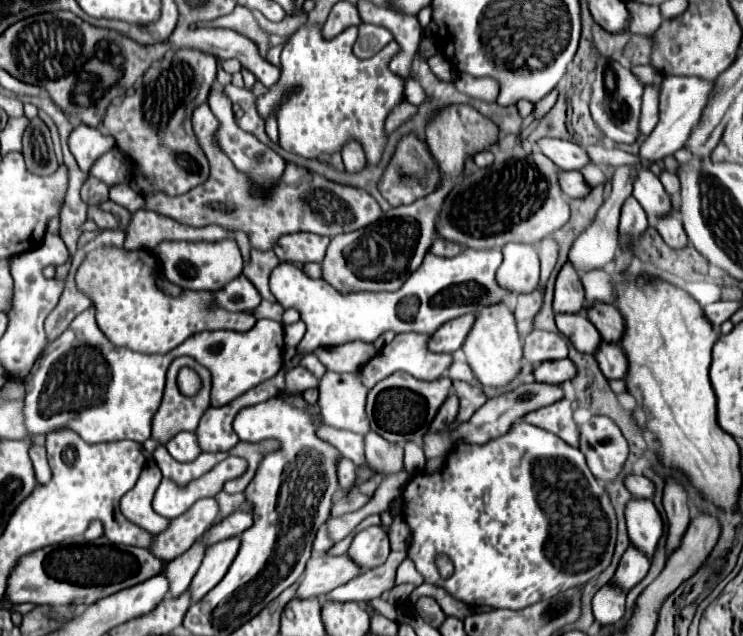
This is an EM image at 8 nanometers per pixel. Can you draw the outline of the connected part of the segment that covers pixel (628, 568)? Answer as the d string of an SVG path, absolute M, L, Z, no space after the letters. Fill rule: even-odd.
M630 545L624 557L620 559L620 565L612 577L612 585L616 585L616 589L620 589L622 593L628 593L634 585L638 585L646 577L648 569L650 559Z

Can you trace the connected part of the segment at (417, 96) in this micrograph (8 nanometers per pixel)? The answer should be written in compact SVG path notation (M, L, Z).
M406 85L406 101L410 101L412 105L422 105L426 101L424 89L418 85Z

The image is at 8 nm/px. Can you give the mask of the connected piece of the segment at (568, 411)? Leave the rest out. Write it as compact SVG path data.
M560 399L548 407L528 413L524 417L524 421L558 435L560 439L564 439L572 447L578 447L580 433L578 433L578 425L574 423L572 413L574 413L572 403L568 399Z

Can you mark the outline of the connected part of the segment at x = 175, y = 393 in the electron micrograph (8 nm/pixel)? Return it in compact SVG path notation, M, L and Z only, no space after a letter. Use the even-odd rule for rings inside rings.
M190 357L175 359L169 366L166 374L162 405L158 407L158 411L156 411L156 415L154 415L154 421L152 421L152 437L164 443L164 441L168 441L170 437L174 437L174 435L180 433L180 431L192 431L192 429L196 429L196 421L200 421L202 413L206 413L206 409L210 407L210 389L212 389L212 377L210 377L210 371L208 371L208 369L204 369L202 365ZM183 366L196 369L198 375L200 375L200 379L202 379L202 389L200 389L200 393L194 395L194 397L184 397L184 395L178 391L178 387L176 387L176 375L178 375L179 370Z

